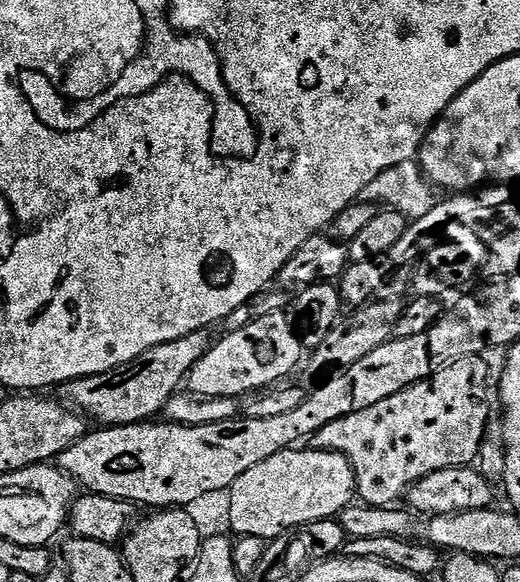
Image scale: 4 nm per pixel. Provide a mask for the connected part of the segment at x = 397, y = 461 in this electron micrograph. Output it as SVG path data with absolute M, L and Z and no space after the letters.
M484 356L458 358L458 362L438 370L422 382L406 386L406 390L398 390L398 394L390 394L383 402L358 410L358 414L346 414L346 418L338 418L338 422L330 422L330 426L322 426L322 430L312 435L311 447L345 456L356 475L356 490L363 503L379 508L399 505L412 484L426 478L426 474L463 468L475 461L493 415L492 404L488 401L486 361Z

